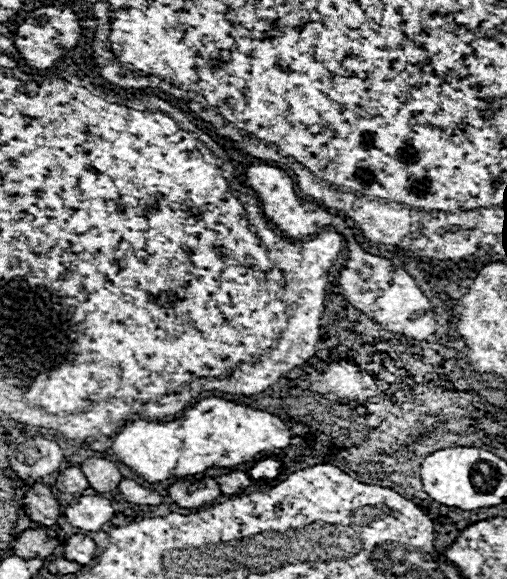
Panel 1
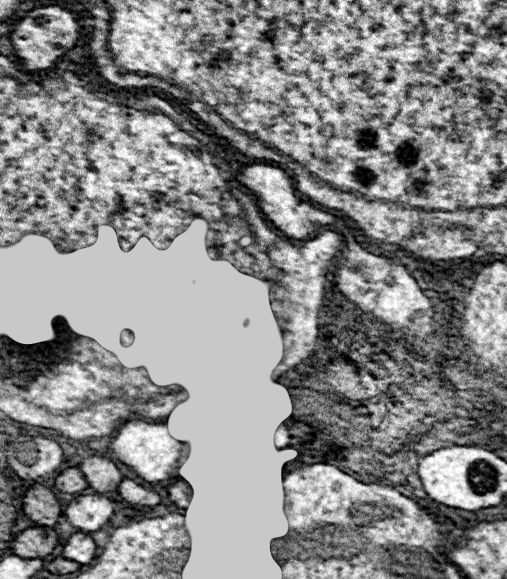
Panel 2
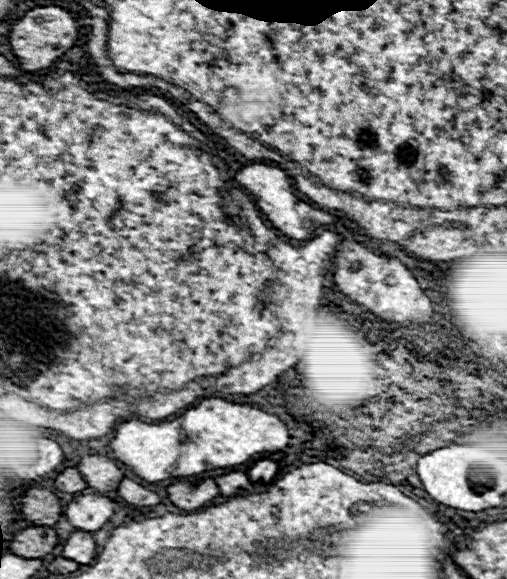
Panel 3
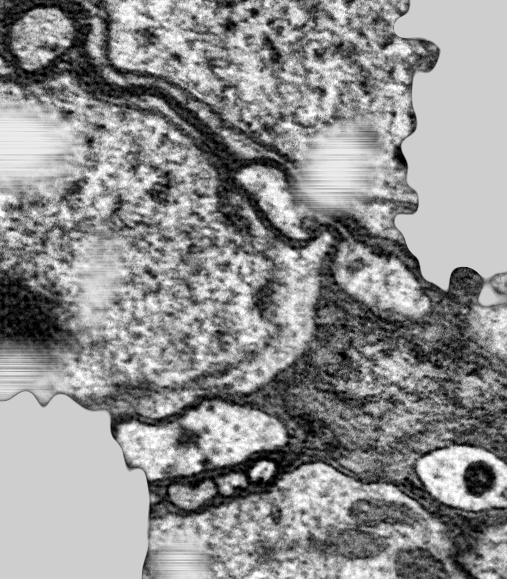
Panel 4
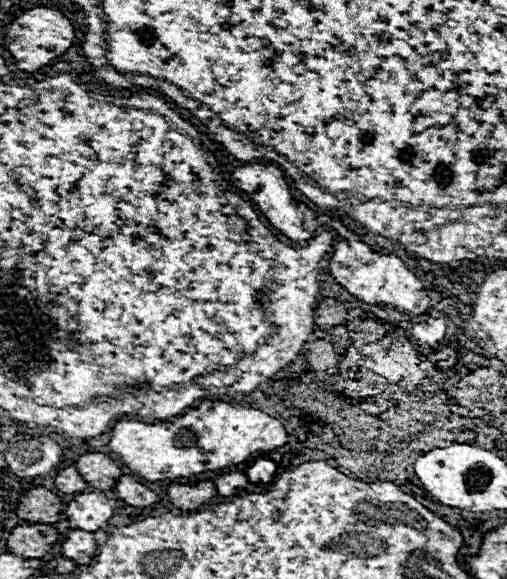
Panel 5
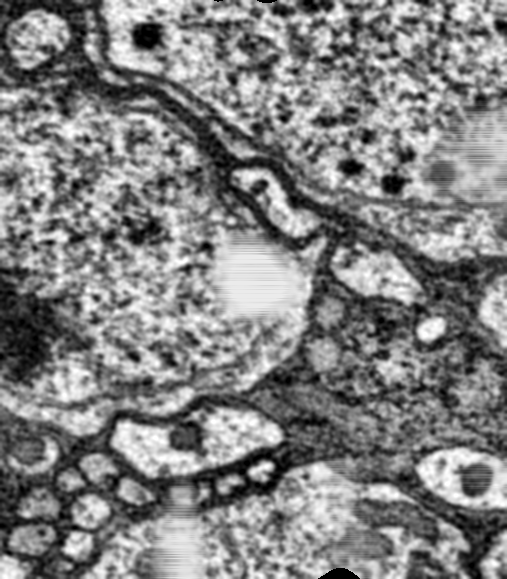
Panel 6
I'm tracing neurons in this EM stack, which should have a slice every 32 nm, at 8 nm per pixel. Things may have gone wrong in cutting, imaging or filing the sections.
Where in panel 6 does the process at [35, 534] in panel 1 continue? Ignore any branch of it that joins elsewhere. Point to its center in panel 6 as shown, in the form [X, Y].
[33, 540]

